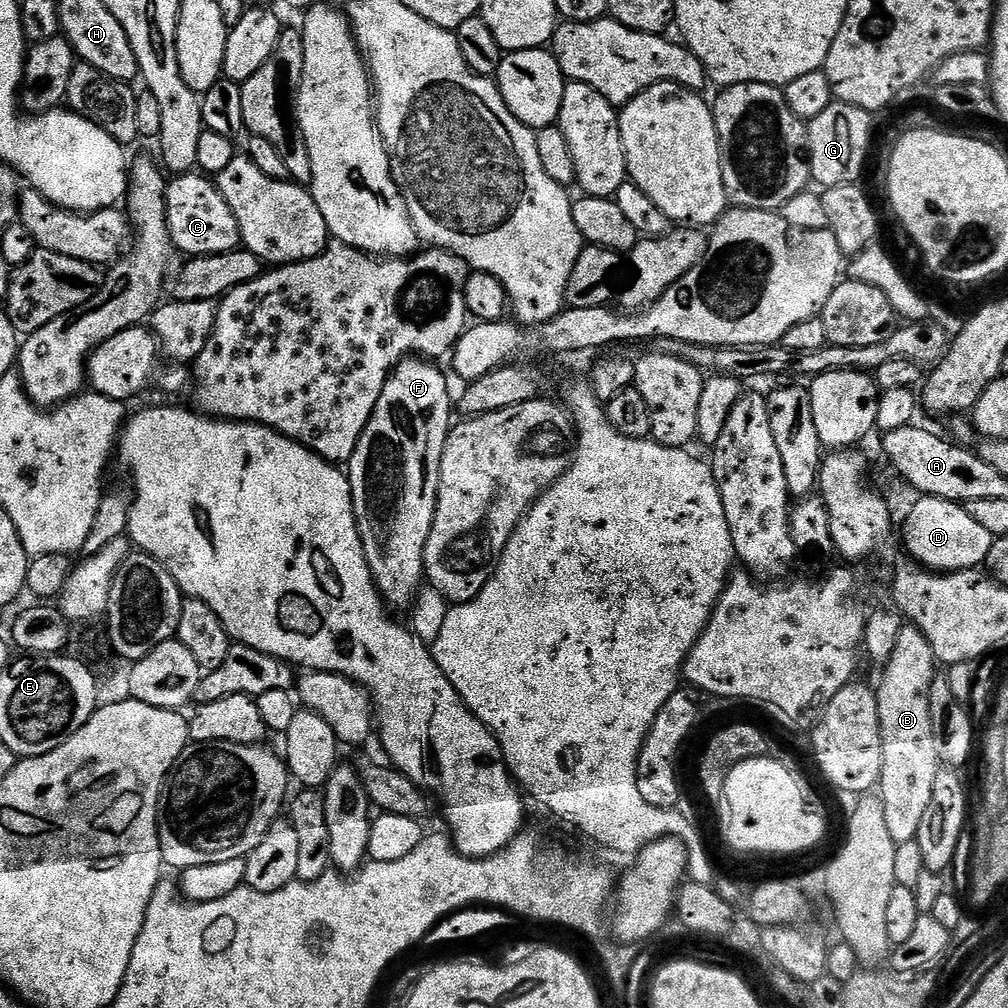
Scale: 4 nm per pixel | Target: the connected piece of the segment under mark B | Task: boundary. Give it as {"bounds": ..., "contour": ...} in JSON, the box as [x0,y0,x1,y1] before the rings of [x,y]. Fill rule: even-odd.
{"bounds":[875,626,942,845],"contour":[[[905,626],[898,634],[898,643],[894,646],[894,654],[882,668],[884,677],[880,680],[880,688],[875,689],[878,702],[878,718],[882,734],[882,774],[878,785],[878,795],[882,802],[882,810],[886,814],[886,827],[890,829],[890,838],[896,845],[915,840],[918,826],[922,826],[922,817],[930,806],[930,794],[934,794],[934,778],[942,771],[940,755],[934,750],[934,730],[930,726],[930,698],[928,691],[932,679],[938,675],[938,661],[930,642],[915,626]]]}

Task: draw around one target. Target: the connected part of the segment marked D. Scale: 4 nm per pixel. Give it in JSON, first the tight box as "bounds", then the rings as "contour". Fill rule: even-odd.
{"bounds":[904,496,993,572],"contour":[[[920,496],[917,504],[904,520],[904,544],[913,561],[921,568],[934,572],[966,572],[976,570],[990,554],[993,537],[975,518],[970,518],[967,507],[954,500],[937,496]]]}

